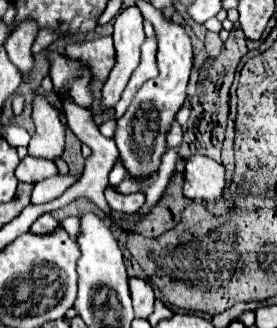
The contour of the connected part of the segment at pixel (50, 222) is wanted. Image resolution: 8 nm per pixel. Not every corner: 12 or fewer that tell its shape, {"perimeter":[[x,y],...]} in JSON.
{"perimeter":[[51,214],[39,216],[31,224],[33,234],[47,234],[59,222]]}

